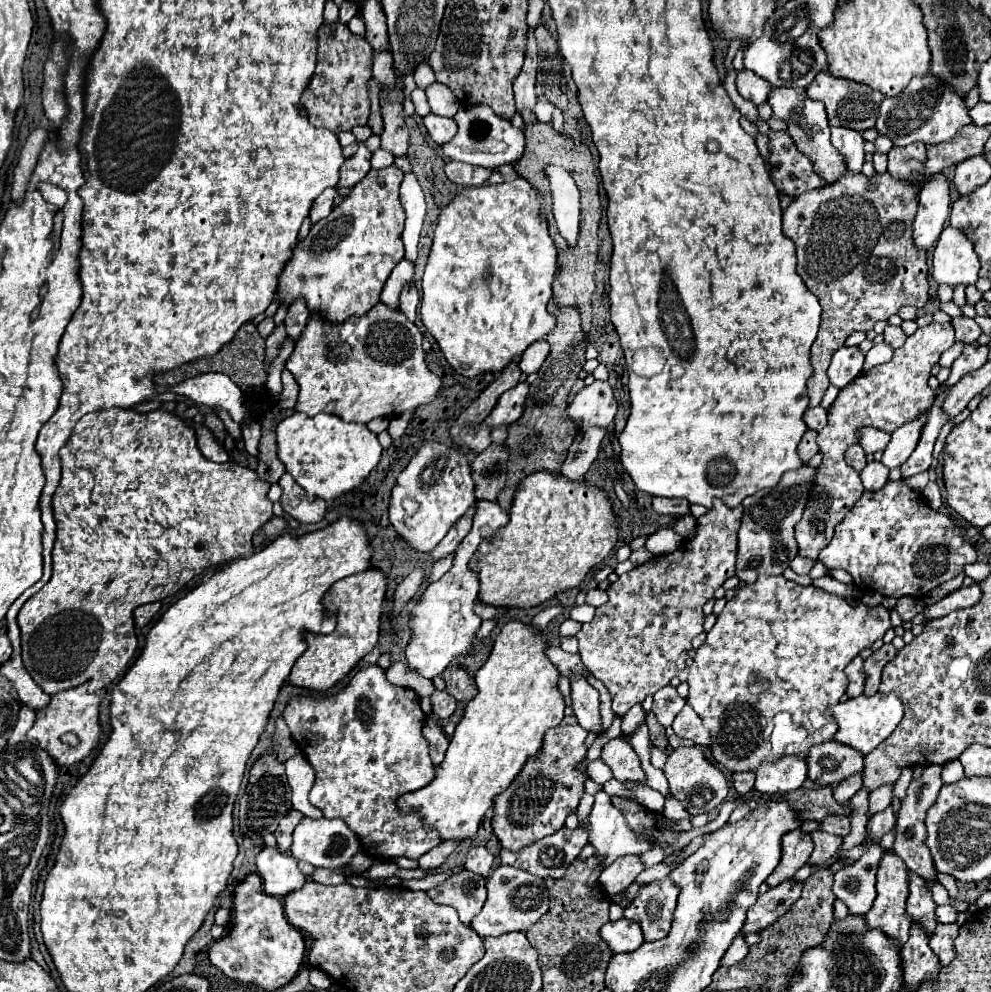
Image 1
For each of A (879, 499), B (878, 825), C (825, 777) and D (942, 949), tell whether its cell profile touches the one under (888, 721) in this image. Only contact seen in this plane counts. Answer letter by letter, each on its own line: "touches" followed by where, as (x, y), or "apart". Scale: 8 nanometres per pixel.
A: apart
B: apart
C: touches (849, 746)
D: apart

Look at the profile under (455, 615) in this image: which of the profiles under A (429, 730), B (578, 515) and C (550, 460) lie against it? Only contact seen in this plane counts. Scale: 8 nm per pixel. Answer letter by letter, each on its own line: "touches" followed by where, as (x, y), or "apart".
A: apart
B: touches (476, 550)
C: touches (500, 505)

